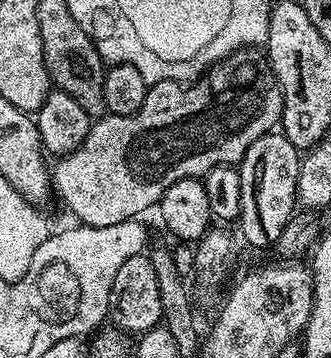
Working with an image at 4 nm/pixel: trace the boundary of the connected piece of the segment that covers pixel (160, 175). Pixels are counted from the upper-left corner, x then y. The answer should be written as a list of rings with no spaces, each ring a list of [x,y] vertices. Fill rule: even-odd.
[[[238,64],[234,69],[214,66],[205,73],[203,82],[180,86],[177,80],[165,80],[149,85],[144,106],[136,114],[127,116],[103,115],[91,123],[84,142],[76,150],[57,157],[52,164],[52,192],[62,199],[62,204],[75,216],[79,225],[88,228],[116,226],[125,220],[141,217],[161,200],[164,190],[180,178],[201,178],[208,170],[225,164],[239,165],[244,154],[256,138],[271,131],[282,118],[282,93],[277,87],[254,80],[247,88],[230,88],[246,80],[246,68]]]

